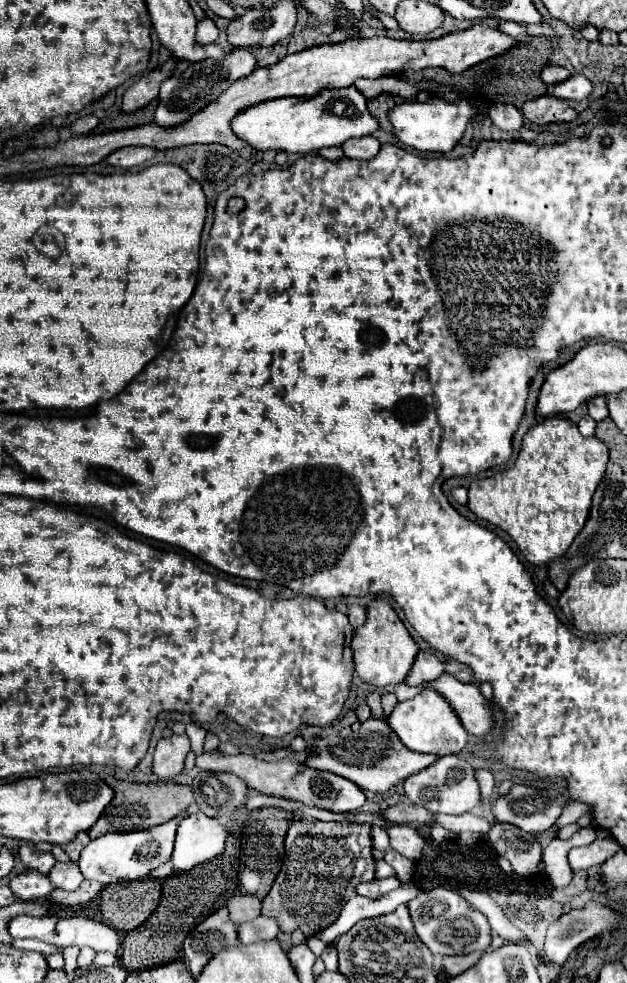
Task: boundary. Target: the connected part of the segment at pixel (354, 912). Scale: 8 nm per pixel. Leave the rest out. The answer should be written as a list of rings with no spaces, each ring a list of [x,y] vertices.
[[[407,886],[407,888],[397,888],[391,890],[387,894],[383,894],[381,898],[365,898],[365,896],[353,896],[341,910],[339,918],[335,920],[335,924],[329,924],[327,928],[323,928],[323,932],[317,932],[315,938],[323,940],[325,944],[333,944],[335,938],[339,938],[341,934],[345,934],[347,930],[351,930],[351,926],[359,920],[367,920],[367,918],[375,918],[375,916],[383,916],[387,912],[393,912],[397,906],[407,904],[409,900],[415,898],[415,894],[419,894],[419,888],[415,886]]]

